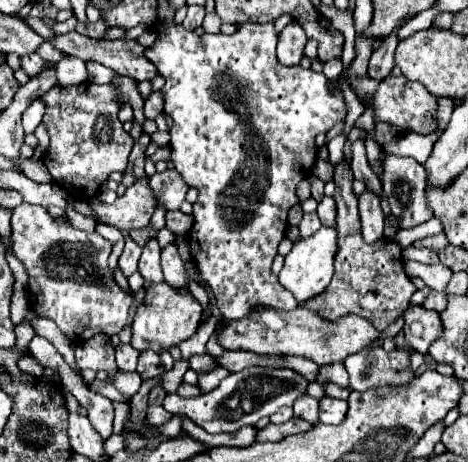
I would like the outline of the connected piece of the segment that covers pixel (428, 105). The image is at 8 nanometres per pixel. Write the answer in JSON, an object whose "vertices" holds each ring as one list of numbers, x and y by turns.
{"vertices":[[389,76,381,80,377,92,375,92,375,122,385,120,389,124,395,124,401,128,401,132,417,132,417,134,429,134,433,130,431,114,437,106,437,98,429,94,425,86,419,82,409,82,405,76]]}

